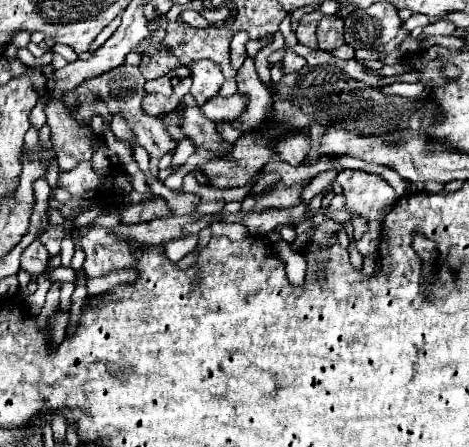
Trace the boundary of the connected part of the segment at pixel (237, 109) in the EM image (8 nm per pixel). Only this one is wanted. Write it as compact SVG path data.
M234 93L232 97L212 97L208 103L202 105L204 115L212 121L220 121L220 119L238 119L248 105L248 97L242 93Z

